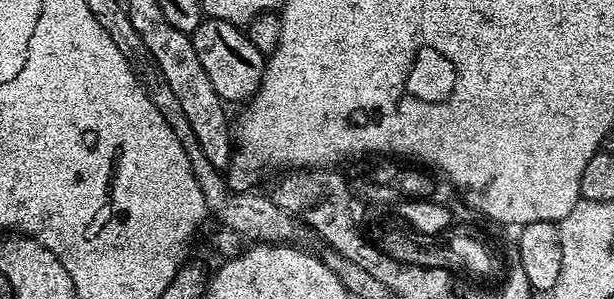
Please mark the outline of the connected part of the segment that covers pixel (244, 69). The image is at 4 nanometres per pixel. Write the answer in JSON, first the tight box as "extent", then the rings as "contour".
{"extent":[190,18,266,104],"contour":[[[205,18],[198,25],[198,29],[190,34],[194,53],[198,53],[198,61],[202,61],[202,69],[206,69],[206,77],[210,77],[210,85],[214,85],[221,100],[229,104],[236,103],[239,99],[247,101],[260,90],[266,56],[254,49],[247,34],[237,24]]]}

